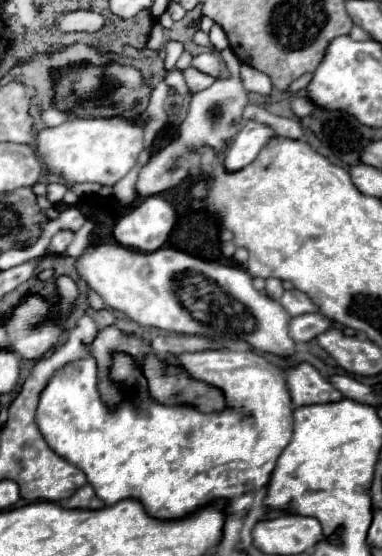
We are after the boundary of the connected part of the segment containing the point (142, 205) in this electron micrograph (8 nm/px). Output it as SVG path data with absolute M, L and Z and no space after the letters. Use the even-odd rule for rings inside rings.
M149 196L131 208L113 228L113 238L125 248L155 252L161 248L175 224L175 208L161 196Z

